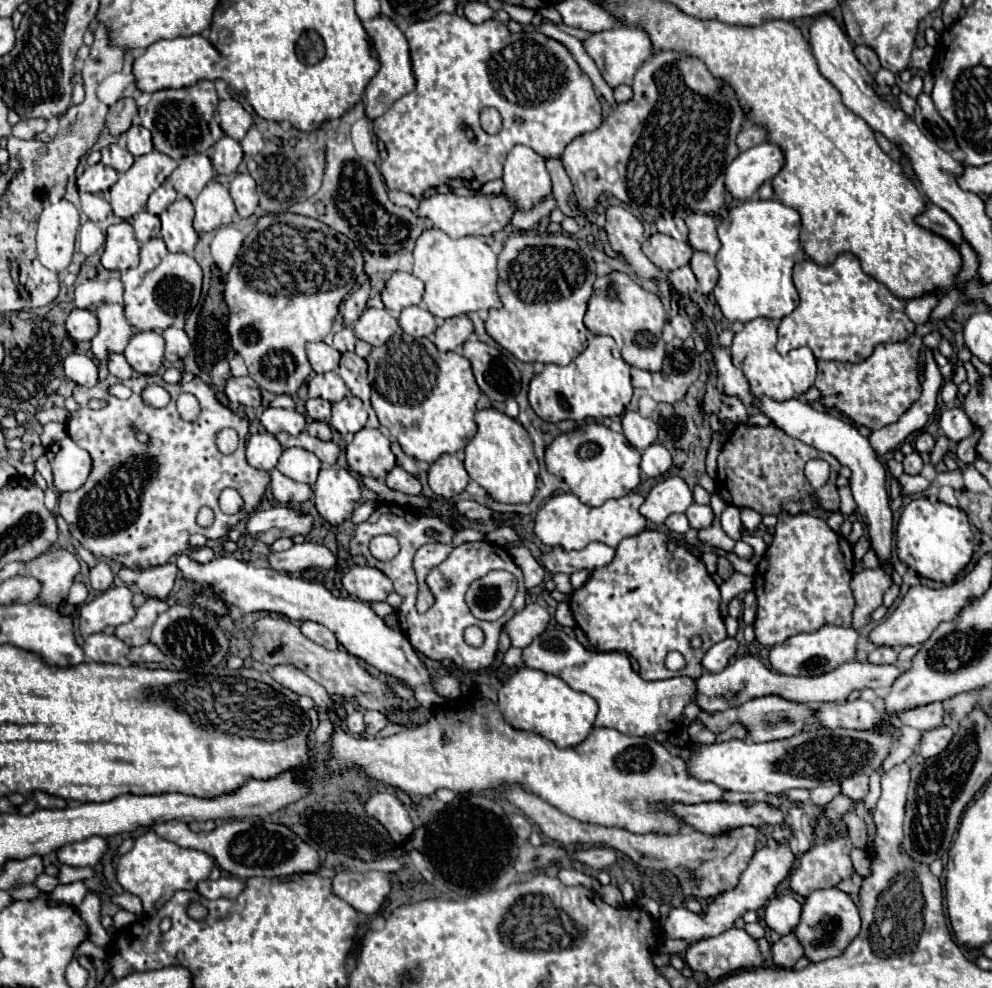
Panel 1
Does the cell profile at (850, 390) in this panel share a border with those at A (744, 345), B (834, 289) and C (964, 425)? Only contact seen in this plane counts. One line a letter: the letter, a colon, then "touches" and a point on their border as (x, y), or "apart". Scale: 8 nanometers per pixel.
A: touches (816, 371)
B: touches (868, 356)
C: apart

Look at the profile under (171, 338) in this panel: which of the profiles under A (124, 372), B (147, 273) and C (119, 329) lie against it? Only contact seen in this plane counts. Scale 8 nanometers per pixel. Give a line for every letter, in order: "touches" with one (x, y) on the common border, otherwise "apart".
A: apart
B: touches (173, 326)
C: apart

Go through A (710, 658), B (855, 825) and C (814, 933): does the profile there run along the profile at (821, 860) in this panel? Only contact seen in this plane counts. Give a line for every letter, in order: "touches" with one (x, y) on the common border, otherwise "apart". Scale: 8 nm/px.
A: apart
B: touches (850, 839)
C: touches (819, 888)

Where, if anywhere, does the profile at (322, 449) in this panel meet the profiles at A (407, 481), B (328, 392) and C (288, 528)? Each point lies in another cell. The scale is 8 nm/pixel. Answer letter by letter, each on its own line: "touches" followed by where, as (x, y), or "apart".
A: apart
B: apart
C: apart

